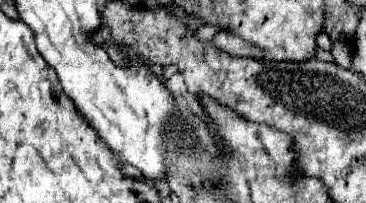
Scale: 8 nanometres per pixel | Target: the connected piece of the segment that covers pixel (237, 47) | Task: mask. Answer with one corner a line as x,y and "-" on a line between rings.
219,32
213,38
213,44
217,50
227,52
229,56
237,56
237,58
259,58
259,50
251,48
251,44
235,38
235,34
229,32

